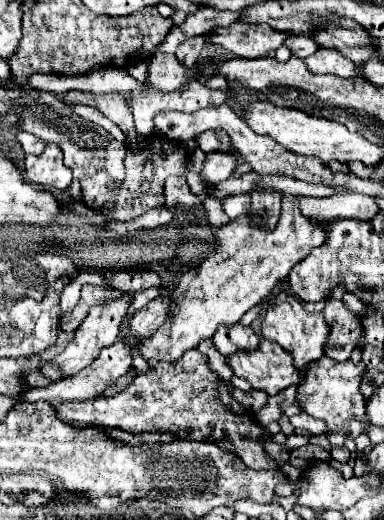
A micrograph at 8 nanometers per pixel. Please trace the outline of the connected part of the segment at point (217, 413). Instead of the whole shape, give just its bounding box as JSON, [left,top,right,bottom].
[54,350,276,470]

